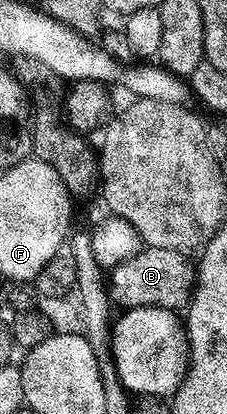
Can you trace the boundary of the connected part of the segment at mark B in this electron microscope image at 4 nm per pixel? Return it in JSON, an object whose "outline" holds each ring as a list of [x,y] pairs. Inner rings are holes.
{"outline":[[[144,246],[129,261],[112,268],[109,273],[109,294],[116,308],[160,307],[178,312],[190,304],[197,278],[196,268],[181,251]]]}

